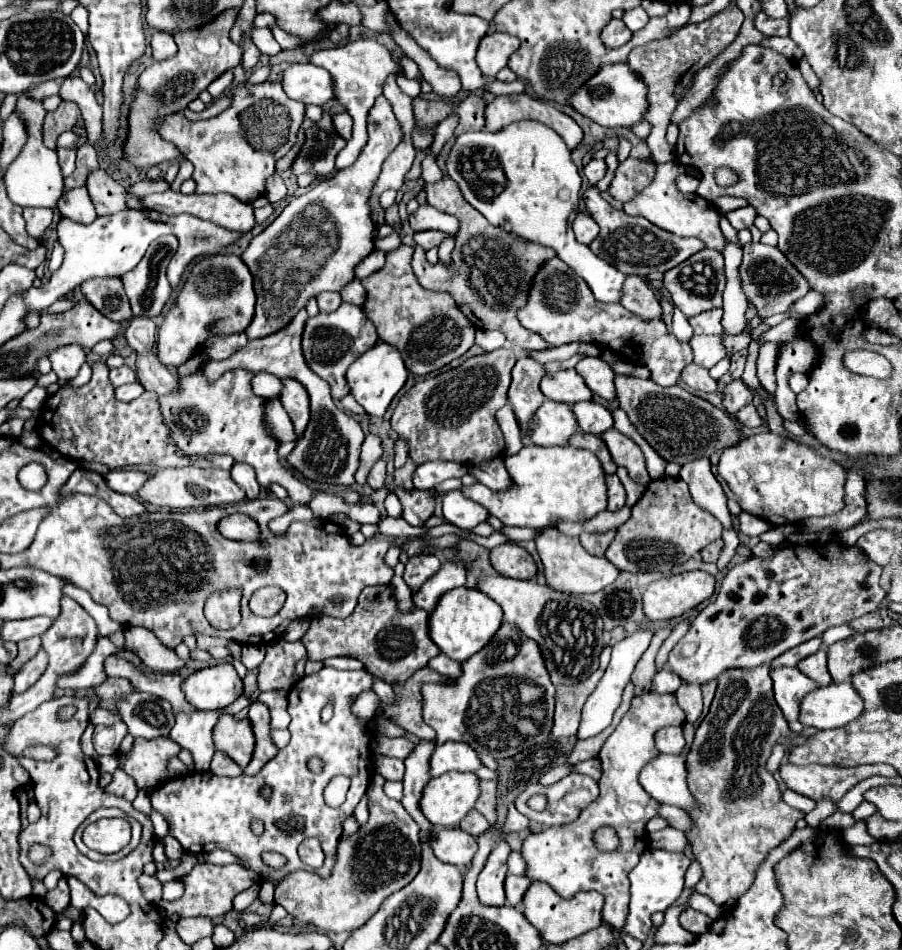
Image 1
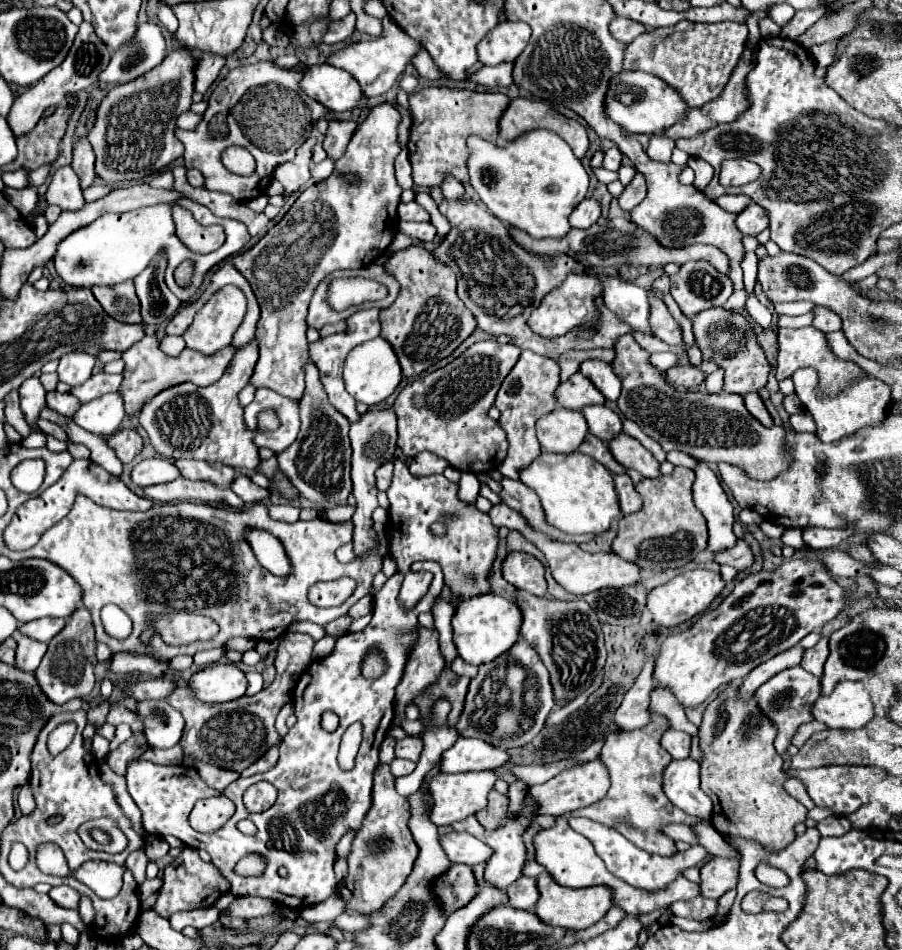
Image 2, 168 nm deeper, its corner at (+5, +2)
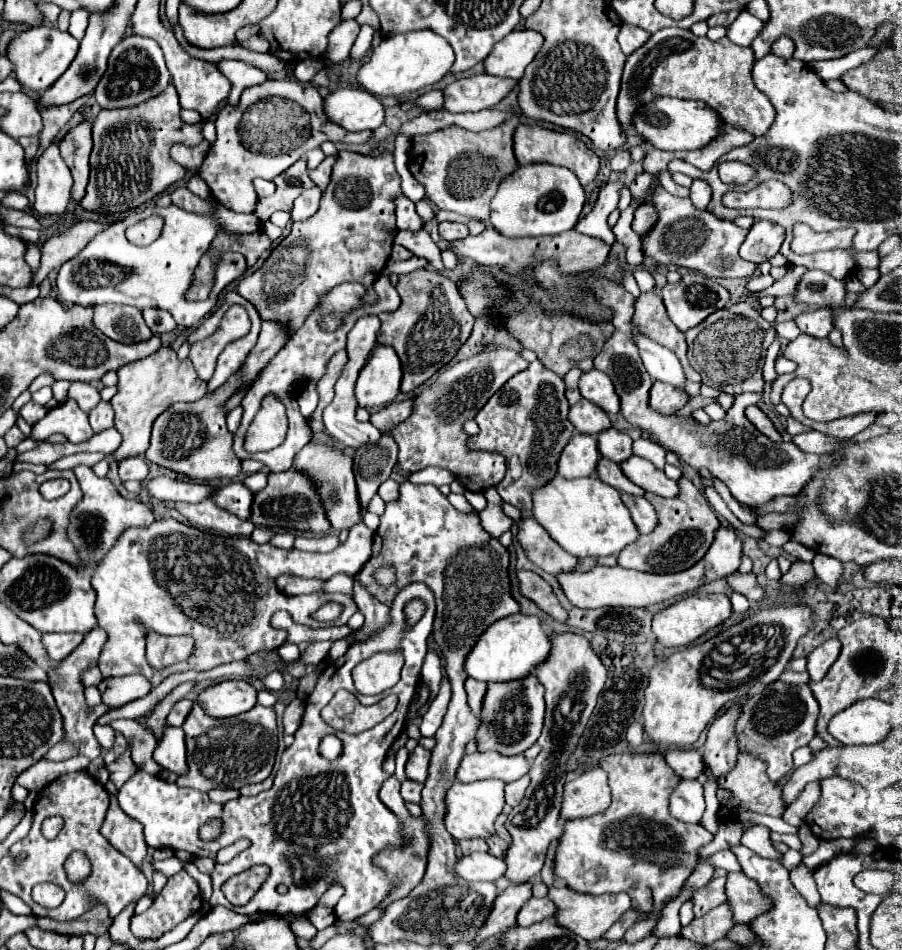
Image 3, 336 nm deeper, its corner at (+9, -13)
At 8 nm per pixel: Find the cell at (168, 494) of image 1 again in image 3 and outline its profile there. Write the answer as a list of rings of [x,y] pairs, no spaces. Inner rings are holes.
[[[202,500],[198,504],[174,502],[170,508],[176,508],[182,516],[190,520],[192,526],[202,530],[214,530],[214,532],[230,534],[230,536],[250,536],[254,530],[252,522],[240,520],[238,516],[214,506],[212,500]]]

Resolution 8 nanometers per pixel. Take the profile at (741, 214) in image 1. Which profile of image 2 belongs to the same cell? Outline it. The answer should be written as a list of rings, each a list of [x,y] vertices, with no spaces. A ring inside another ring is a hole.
[[[750,203],[736,219],[736,227],[744,233],[744,235],[758,235],[760,231],[764,231],[770,225],[768,217],[766,217],[766,209],[762,209],[756,203]]]

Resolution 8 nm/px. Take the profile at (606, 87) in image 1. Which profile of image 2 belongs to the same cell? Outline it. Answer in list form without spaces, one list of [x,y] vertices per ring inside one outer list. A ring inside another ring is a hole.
[[[622,71],[614,75],[608,87],[608,95],[606,95],[608,117],[630,133],[654,135],[658,131],[664,131],[680,123],[686,117],[688,109],[690,105],[682,101],[682,95],[676,89],[670,89],[670,85],[666,85],[656,75],[642,73],[642,71]]]

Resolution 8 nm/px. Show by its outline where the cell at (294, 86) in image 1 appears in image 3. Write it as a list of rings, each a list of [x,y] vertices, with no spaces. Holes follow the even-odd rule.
[[[338,88],[324,98],[324,114],[346,130],[374,130],[384,122],[384,108],[376,96],[360,88]]]

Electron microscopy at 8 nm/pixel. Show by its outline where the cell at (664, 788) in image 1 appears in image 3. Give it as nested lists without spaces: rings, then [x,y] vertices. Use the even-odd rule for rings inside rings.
[[[680,780],[670,796],[670,814],[686,824],[698,824],[704,814],[704,790],[698,780]]]

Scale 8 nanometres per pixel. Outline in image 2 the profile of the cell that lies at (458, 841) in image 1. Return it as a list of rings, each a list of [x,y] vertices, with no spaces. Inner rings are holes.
[[[452,831],[448,835],[442,835],[440,843],[452,863],[478,865],[478,863],[486,863],[492,857],[492,849],[484,841],[468,833]]]

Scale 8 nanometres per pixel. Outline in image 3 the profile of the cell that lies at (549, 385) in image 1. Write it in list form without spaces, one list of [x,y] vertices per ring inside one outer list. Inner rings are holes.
[[[584,398],[580,402],[576,402],[574,406],[570,406],[568,420],[580,434],[598,434],[612,426],[608,414]]]

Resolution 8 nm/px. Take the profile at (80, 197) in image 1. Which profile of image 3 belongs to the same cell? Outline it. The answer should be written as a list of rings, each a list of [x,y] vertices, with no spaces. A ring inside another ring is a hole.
[[[52,144],[36,164],[38,186],[34,210],[38,216],[58,216],[68,210],[72,192],[72,174],[58,154],[58,146]]]

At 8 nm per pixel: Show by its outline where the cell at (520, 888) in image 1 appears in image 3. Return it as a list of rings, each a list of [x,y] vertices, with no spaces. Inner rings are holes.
[[[530,898],[518,912],[518,924],[530,926],[548,920],[554,914],[554,904],[548,898]]]

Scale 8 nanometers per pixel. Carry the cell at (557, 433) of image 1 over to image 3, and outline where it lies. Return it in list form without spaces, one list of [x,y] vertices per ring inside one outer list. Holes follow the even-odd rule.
[[[574,434],[558,458],[558,474],[564,478],[592,476],[598,462],[596,436]]]

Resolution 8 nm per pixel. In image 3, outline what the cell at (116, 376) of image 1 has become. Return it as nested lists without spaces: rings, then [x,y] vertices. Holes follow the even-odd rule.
[[[98,402],[90,410],[88,416],[90,416],[90,426],[92,426],[94,432],[114,426],[114,412],[112,412],[112,404],[110,402]]]

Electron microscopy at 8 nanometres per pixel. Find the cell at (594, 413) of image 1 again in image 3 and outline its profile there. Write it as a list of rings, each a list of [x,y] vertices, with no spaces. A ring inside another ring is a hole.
[[[614,428],[602,430],[598,434],[598,452],[608,460],[614,460],[616,464],[620,464],[628,456],[632,456],[632,438]]]

